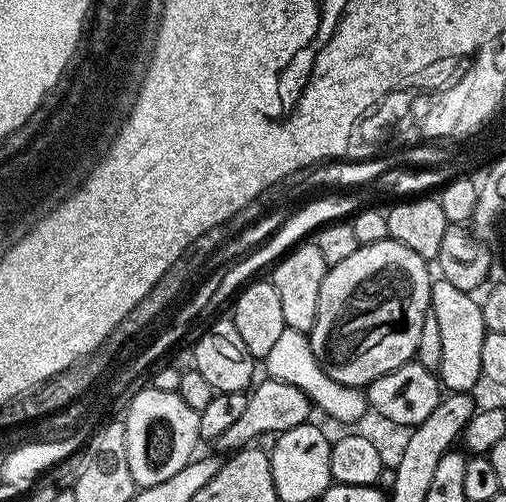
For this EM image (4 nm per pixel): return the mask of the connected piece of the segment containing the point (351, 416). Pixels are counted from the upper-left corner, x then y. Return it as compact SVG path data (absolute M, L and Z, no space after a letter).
M284 328L274 342L270 354L262 357L262 368L266 371L267 379L277 380L278 382L290 382L290 386L298 386L307 394L308 399L312 401L317 409L320 408L332 420L337 420L340 424L356 424L364 415L369 415L367 395L359 388L342 386L330 378L322 370L318 358L314 358L314 350L310 346L308 336L305 333L294 330L293 328Z

